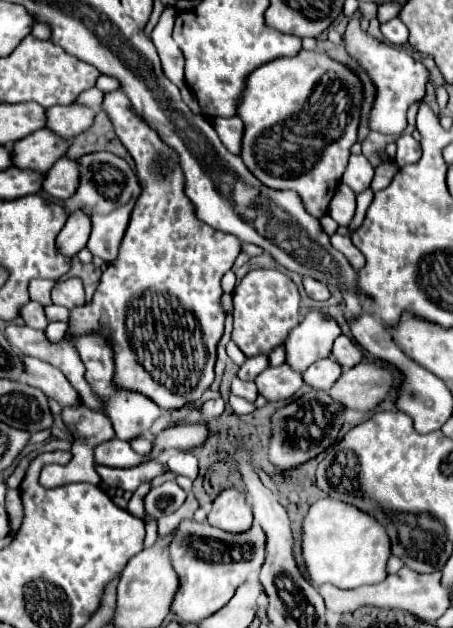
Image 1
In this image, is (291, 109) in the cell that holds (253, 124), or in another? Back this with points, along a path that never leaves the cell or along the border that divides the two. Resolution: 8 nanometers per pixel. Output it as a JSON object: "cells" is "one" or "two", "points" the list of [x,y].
{"cells":"one","points":[[264,107]]}

